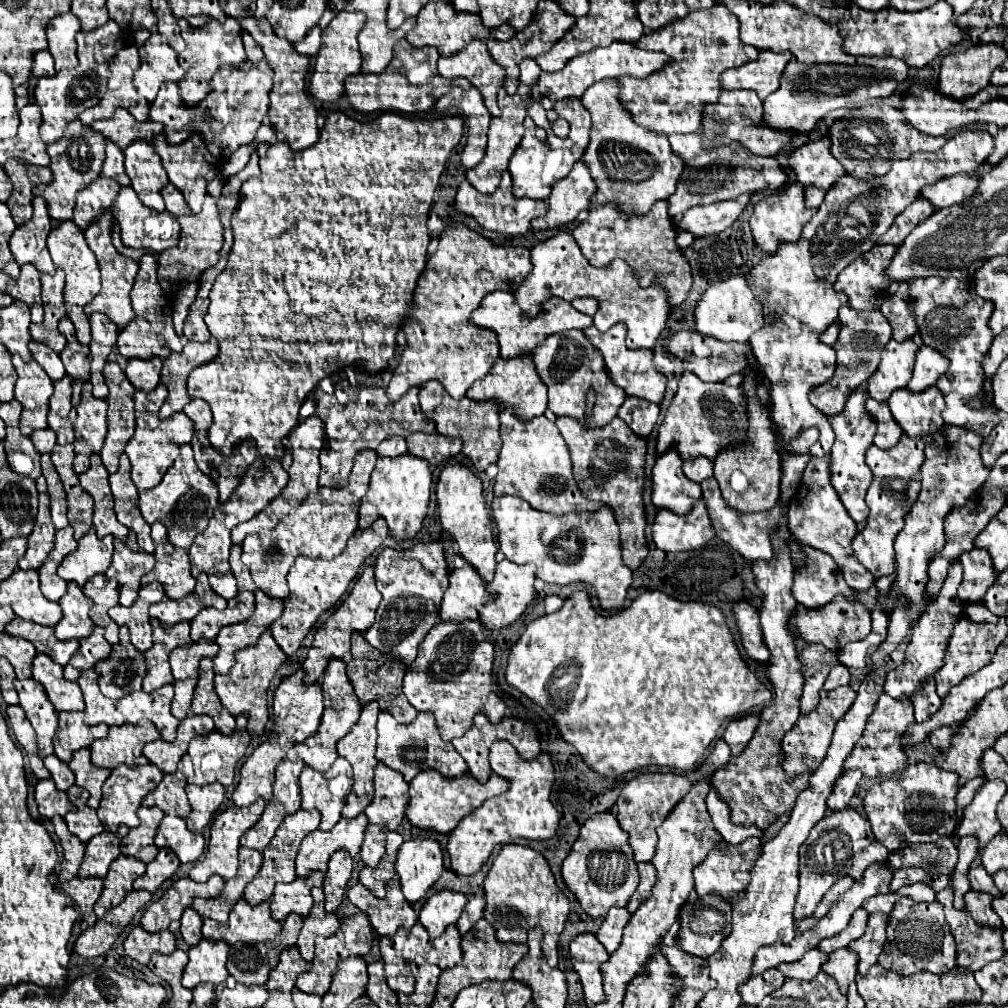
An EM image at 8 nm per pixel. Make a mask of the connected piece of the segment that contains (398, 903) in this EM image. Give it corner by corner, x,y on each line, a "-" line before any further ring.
397,882
389,884
385,898
375,898
367,888
363,888
363,884
351,886
347,898
369,916
369,922
379,936
391,936
399,928
411,930
417,922
417,914
407,906
407,900
403,900
403,892

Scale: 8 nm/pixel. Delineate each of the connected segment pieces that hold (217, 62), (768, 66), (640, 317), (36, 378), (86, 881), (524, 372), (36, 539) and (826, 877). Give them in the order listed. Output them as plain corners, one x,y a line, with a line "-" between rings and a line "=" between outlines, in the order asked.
227,18
225,24
219,24
213,20
211,24
203,26
203,28
191,28
185,20
179,20
177,24
179,24
181,36
185,40
185,50
179,54
179,66
185,70
185,76
177,84
179,84
183,104
195,106
209,94
209,82
211,82
213,74
217,74
221,70
221,66
227,66
227,68
239,66
247,58
243,42
241,42
241,26
233,18
=
759,50
757,60
723,72
721,86
725,90
753,90
761,100
765,100
775,92
775,88
779,88
779,78
789,60
791,54
=
559,232
555,238
549,238
531,248
531,262
533,270
515,290
515,302
521,306
525,318
535,318
541,312
541,304
551,296
565,298
567,302
579,296
593,296
599,300
599,310
593,316
593,326
597,330
607,332
613,324
623,322
627,326
627,348
635,350
655,346
655,340
669,318
665,292
657,286
639,288
631,268
621,258
615,258
605,268
595,268
581,254
575,238
569,232
=
13,356
13,366
17,370
15,384
15,400
21,402
21,432
23,436
31,436
33,430
47,428
47,410
49,398
53,394
53,382
45,374
45,370
35,362
23,362
21,356
=
73,878
69,882
63,882
61,892
71,896
71,900
77,904
81,912
81,928
91,928
97,918
93,914
93,904
99,900
103,890
103,880
99,878
=
531,356
515,358
515,360
501,360
503,368
491,368
491,372
481,380
475,382
467,390
467,398
477,402
495,402
501,410
513,410
513,414
525,422
535,416
541,416
547,408
547,388
543,388
543,382
539,380
535,366
531,364
=
43,476
37,478
37,490
39,490
39,514
35,528
29,536
29,548
25,556
19,558
21,570
31,570
31,568
37,570
43,564
43,560
49,556
49,552
55,548
55,526
49,514
49,494
=
853,808
831,812
829,816
825,816
823,820
819,820
813,826
809,838
805,840
805,844
801,848
801,864
799,864
801,886
799,886
799,894
797,894
795,920
801,920
801,918
807,918
813,914
813,910
821,902
823,894
827,892
827,888
831,888
841,876
847,874
847,868
851,866
853,856
859,850
867,848
867,844
871,844
873,840
875,838
871,836
869,820
863,818
859,812
855,812

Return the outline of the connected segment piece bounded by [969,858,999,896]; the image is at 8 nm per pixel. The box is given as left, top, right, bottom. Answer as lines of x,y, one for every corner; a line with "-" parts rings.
975,858
969,870
969,880
971,880
971,890
975,892
987,892
991,896
999,896
999,890
993,884
991,874
987,874
987,870
981,866
981,860

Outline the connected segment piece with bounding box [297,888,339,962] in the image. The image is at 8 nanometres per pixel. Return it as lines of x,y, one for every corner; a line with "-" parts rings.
313,888
313,908
309,912
309,916
305,918
303,930
299,934
297,940
297,948
303,954
303,958
307,962
313,960
313,942
317,936
331,936
339,930
339,920
335,914
329,914
323,908
323,890
321,888

